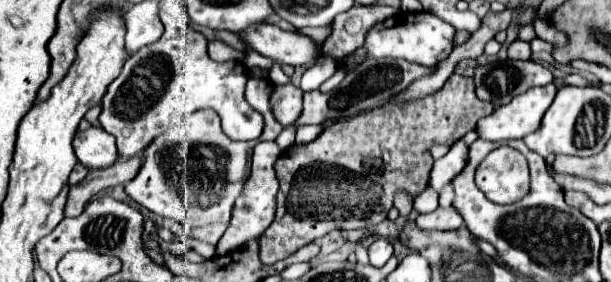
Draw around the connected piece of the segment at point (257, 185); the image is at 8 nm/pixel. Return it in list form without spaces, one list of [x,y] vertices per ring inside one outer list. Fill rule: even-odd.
[[[272,141],[272,143],[258,143],[254,147],[254,155],[252,155],[252,169],[250,175],[242,187],[242,193],[238,195],[238,199],[234,201],[234,209],[232,209],[232,219],[230,225],[226,229],[226,233],[222,235],[220,243],[216,245],[216,255],[228,255],[232,251],[236,251],[238,247],[244,247],[248,241],[258,239],[264,229],[268,229],[268,225],[274,219],[274,211],[276,211],[276,193],[278,193],[278,179],[274,175],[274,163],[280,157],[280,147]]]

